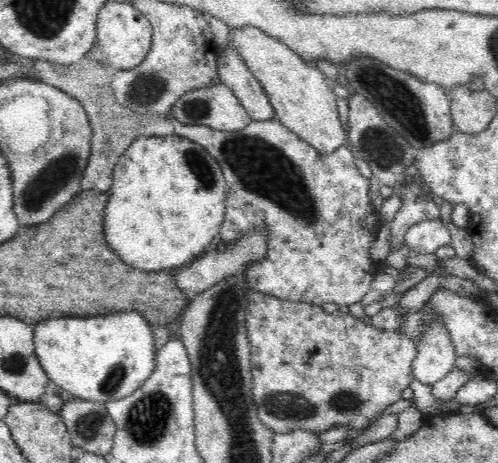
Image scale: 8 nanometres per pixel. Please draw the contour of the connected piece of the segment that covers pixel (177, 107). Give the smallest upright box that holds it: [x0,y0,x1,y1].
[170,82,252,132]

